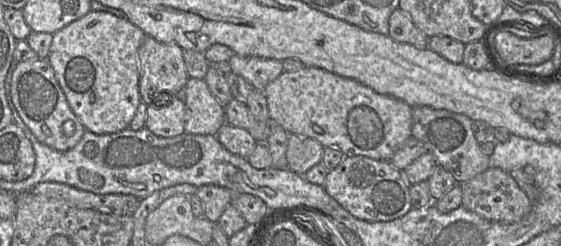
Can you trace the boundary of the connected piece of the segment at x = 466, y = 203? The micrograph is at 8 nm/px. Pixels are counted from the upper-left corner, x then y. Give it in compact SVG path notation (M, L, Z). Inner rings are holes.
M489 167L474 178L460 183L462 187L462 206L481 217L505 224L515 223L528 215L533 202L519 187L509 172L501 168Z

